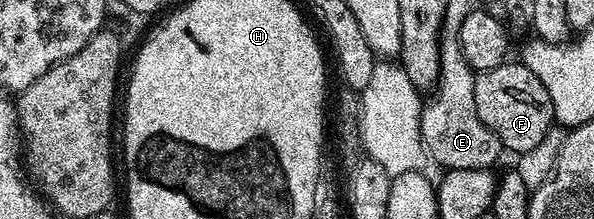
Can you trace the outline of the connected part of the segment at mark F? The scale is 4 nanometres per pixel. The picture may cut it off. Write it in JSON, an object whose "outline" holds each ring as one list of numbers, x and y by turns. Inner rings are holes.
{"outline":[[507,62,475,75,475,105,480,120,501,142,507,153,533,150,555,127,553,106,540,79,521,62]]}

